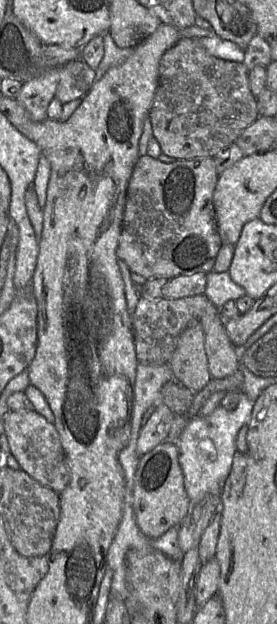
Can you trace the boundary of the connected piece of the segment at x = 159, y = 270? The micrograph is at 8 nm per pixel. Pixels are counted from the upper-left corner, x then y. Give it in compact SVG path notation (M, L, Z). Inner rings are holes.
M148 155L139 156L128 182L121 233L116 256L128 269L145 279L171 279L180 275L213 271L222 240L217 230L213 195L219 179L212 157L161 162Z

